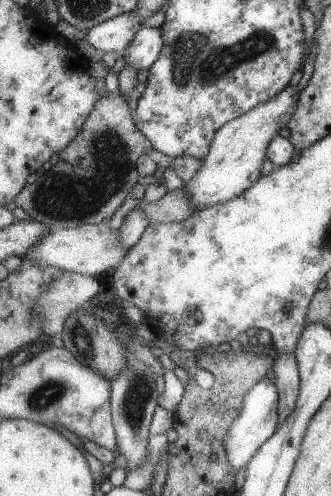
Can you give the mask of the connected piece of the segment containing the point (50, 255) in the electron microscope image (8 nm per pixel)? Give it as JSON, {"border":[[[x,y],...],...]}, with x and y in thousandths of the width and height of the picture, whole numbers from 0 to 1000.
{"border":[[[323,446],[202,462],[154,456],[154,462],[118,482],[118,490],[82,506],[76,520],[118,526],[118,534],[172,538],[184,544],[239,548],[293,560],[311,550],[360,538],[360,530],[384,516],[387,504],[372,494],[372,486],[360,486],[360,478],[366,478],[360,464],[335,462]]]}

